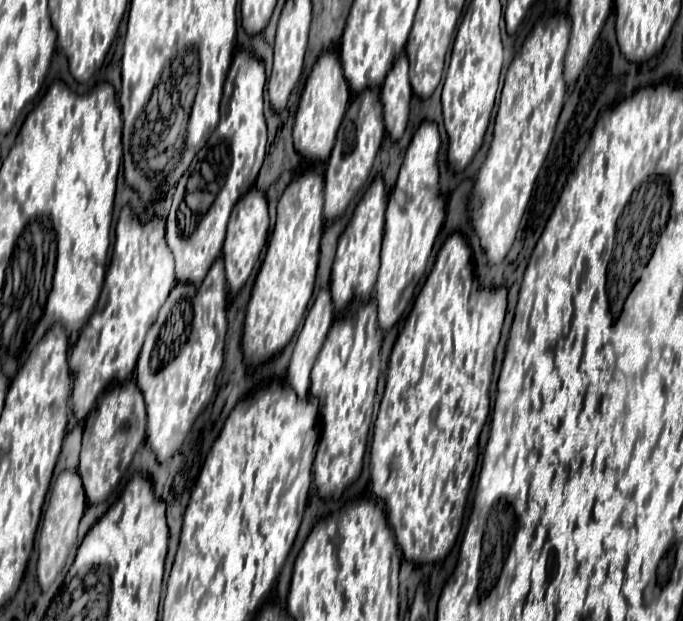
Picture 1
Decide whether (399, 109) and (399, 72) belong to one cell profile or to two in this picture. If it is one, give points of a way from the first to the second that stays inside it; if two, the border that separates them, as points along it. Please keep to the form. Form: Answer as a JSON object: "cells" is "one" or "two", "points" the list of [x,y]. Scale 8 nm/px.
{"cells":"one","points":[[405,98]]}

